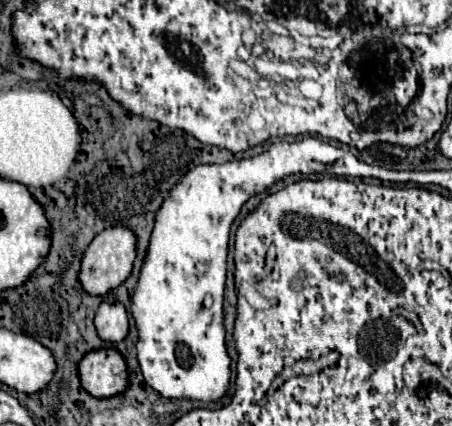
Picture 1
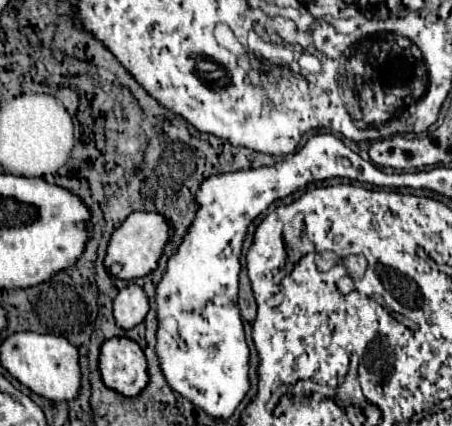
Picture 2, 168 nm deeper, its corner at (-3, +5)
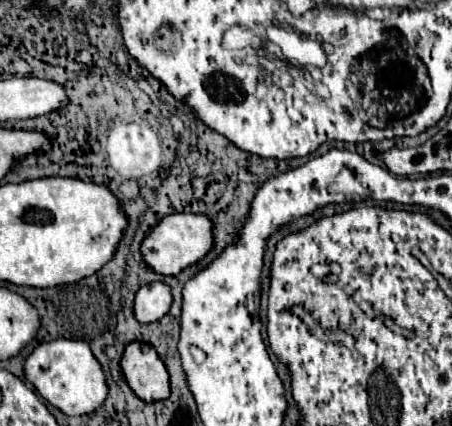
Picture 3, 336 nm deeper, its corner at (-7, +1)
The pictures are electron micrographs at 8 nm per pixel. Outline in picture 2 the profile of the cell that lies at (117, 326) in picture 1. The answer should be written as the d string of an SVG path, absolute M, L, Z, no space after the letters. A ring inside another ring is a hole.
M137 284L125 286L113 302L113 312L115 322L125 330L131 330L133 326L141 324L149 312L149 298L145 290Z

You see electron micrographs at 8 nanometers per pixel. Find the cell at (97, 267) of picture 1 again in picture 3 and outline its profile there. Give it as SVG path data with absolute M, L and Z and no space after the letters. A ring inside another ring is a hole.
M181 212L181 214L169 214L161 218L141 242L139 250L143 256L143 264L157 274L179 274L183 268L195 264L211 250L213 244L211 228L213 228L211 220L201 214Z

